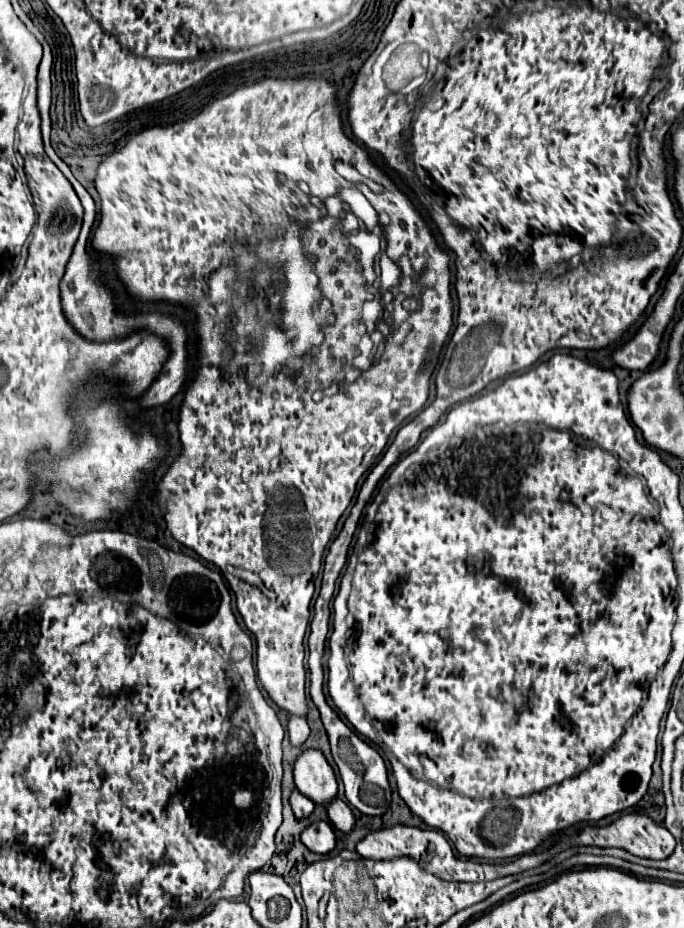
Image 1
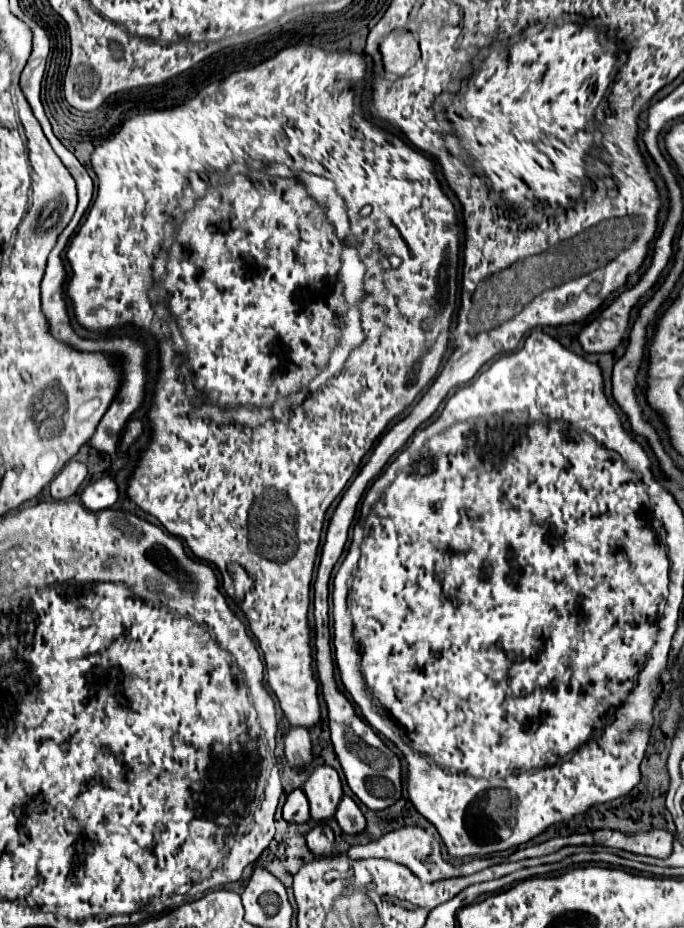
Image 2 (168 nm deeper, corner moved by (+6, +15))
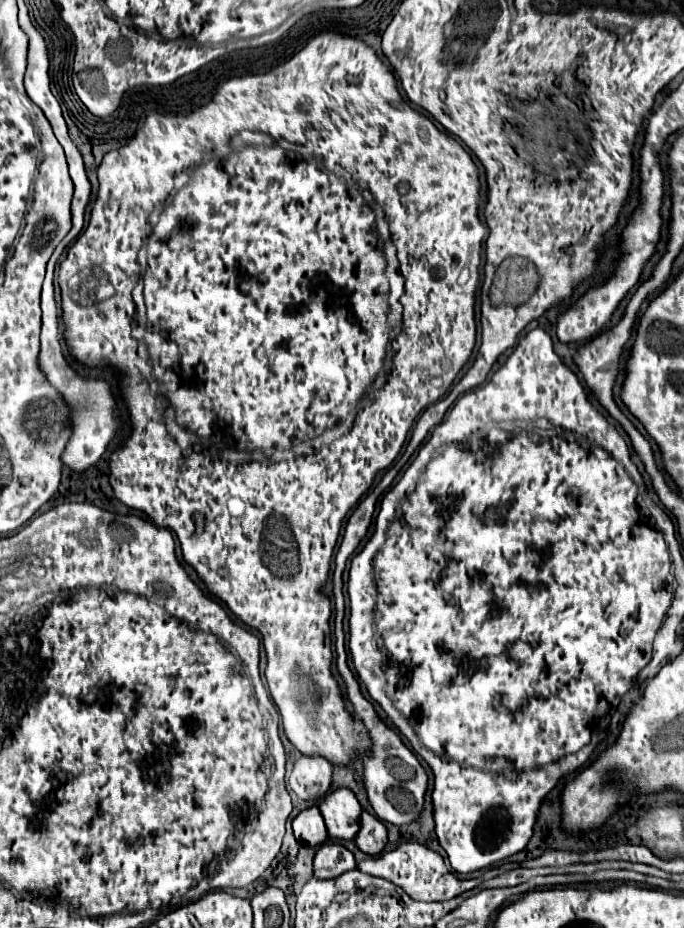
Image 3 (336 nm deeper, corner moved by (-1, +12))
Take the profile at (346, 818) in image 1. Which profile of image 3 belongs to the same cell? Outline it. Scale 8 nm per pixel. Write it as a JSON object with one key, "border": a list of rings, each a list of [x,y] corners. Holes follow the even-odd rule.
{"border":[[[363,811],[361,819],[359,819],[361,827],[357,831],[357,839],[355,845],[367,853],[367,855],[377,855],[383,851],[385,843],[387,843],[387,829],[385,825],[371,813]]]}

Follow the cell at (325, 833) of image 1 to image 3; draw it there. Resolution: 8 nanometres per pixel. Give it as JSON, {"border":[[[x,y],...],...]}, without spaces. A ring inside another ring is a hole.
{"border":[[[323,843],[315,853],[315,877],[333,879],[349,869],[355,869],[355,857],[341,843]]]}

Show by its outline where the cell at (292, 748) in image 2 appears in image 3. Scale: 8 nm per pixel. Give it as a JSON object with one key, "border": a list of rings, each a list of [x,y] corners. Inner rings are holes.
{"border":[[[301,755],[293,765],[289,785],[303,801],[325,797],[331,787],[331,763],[319,755]]]}

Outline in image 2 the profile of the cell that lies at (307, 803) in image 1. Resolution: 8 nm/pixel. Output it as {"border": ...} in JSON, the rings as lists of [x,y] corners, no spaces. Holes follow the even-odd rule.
{"border":[[[294,790],[284,804],[284,820],[294,824],[306,824],[310,820],[308,798],[302,790]]]}

